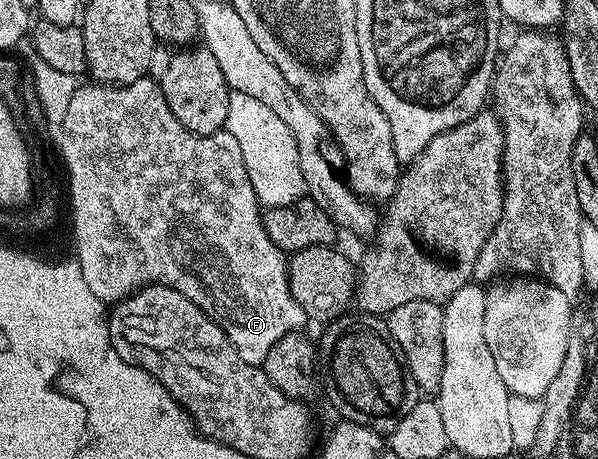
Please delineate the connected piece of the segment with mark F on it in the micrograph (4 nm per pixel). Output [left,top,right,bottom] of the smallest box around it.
[58,78,308,366]

